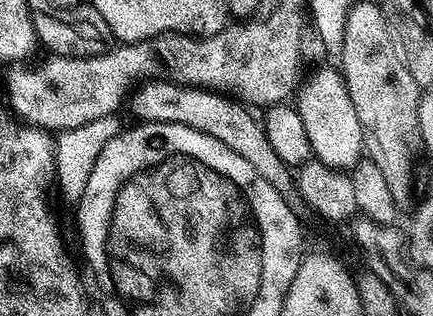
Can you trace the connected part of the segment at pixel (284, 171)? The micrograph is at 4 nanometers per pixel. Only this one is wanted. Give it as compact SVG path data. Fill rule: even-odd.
M144 80L131 91L133 119L140 122L161 122L162 124L182 124L186 128L194 128L194 132L206 132L206 136L214 136L214 140L222 140L226 148L238 152L242 160L250 160L258 172L275 190L284 197L293 211L302 210L305 205L296 190L293 171L282 160L278 160L278 152L270 148L268 135L261 123L252 119L251 114L239 106L239 101L230 102L229 97L211 92L206 88L181 86L178 82L163 80Z

